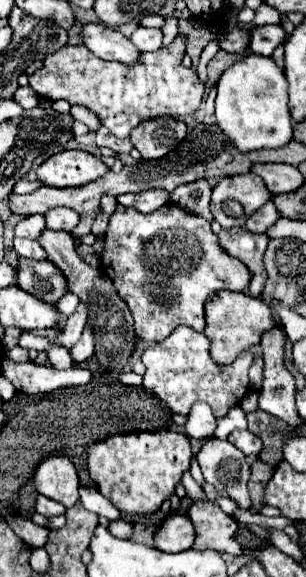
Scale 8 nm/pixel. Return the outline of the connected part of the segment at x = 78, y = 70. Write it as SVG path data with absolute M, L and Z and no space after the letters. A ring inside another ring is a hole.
M180 18L181 35L176 35L176 39L168 47L150 53L140 53L138 63L134 63L132 67L120 61L102 61L82 45L64 45L62 49L44 59L44 65L30 77L30 87L38 93L40 99L64 99L70 105L84 105L100 119L104 127L108 127L120 139L128 139L130 131L142 121L156 119L162 115L174 119L190 115L200 107L204 95L204 85L192 70L197 72L201 53L208 43L188 39L198 37L198 33L184 33L184 27L192 27L187 21L186 18ZM184 53L192 60L191 69L182 65Z

